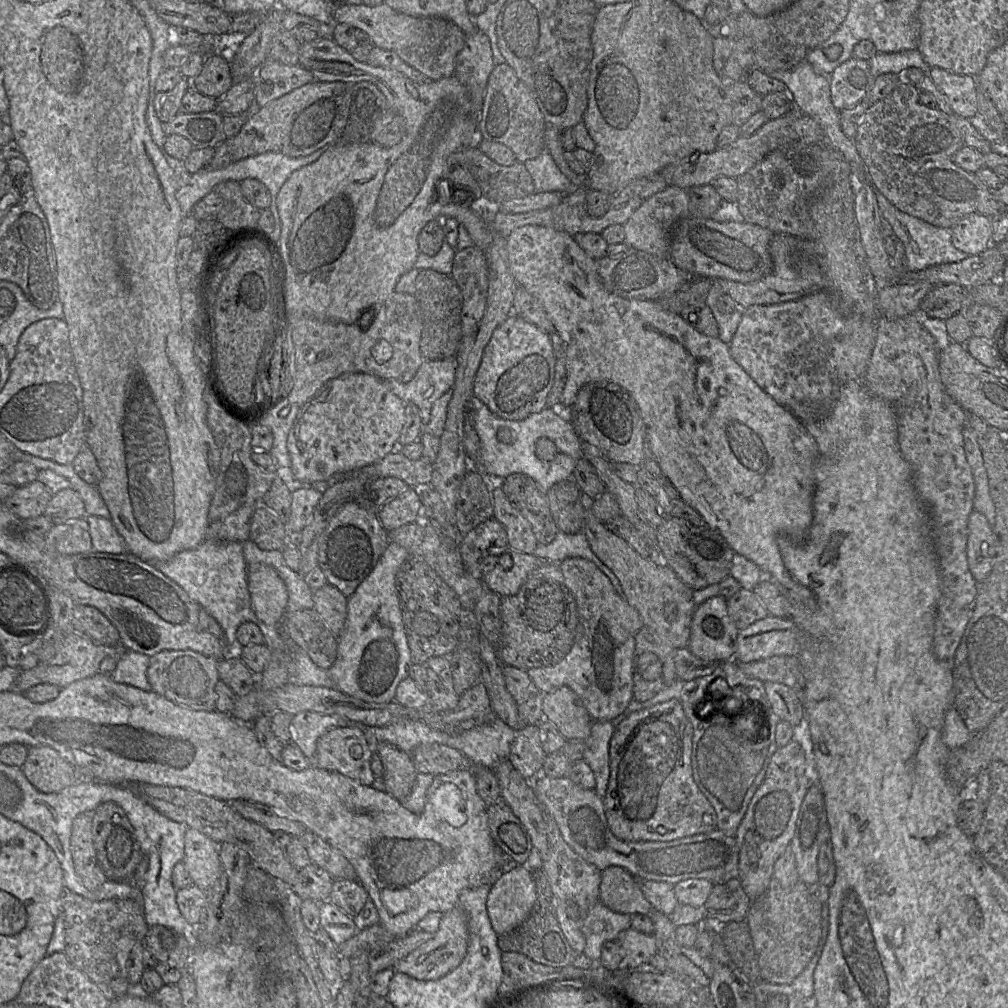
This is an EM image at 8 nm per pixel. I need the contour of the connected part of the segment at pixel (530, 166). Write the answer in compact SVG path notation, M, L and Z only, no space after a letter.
M546 148L537 158L527 160L524 165L533 179L535 193L559 192L567 195L576 188L560 171Z

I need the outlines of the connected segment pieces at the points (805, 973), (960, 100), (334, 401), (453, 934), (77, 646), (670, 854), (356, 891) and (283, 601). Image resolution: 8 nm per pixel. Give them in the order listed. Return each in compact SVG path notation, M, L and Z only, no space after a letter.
M828 900L822 903L822 933L817 947L816 953L805 967L805 969L799 974L790 984L797 992L799 992L802 997L807 1001L812 1003L814 997L814 979L813 974L818 961L821 957L822 950L826 943L828 933L829 933L829 905Z
M931 67L928 76L947 97L955 115L970 119L978 113L976 77L953 74L938 67Z
M345 373L328 381L300 408L287 439L294 478L301 485L331 483L336 476L347 476L376 463L398 448L405 423L406 404L382 380L367 373Z
M457 904L443 913L439 929L434 933L433 937L399 960L393 969L418 980L437 980L461 963L467 951L468 939L467 917Z
M73 630L66 635L60 650L53 658L46 662L39 662L36 667L30 670L21 670L10 691L25 694L29 689L39 684L53 684L63 689L73 682L95 675L106 657L119 659L126 650L121 643L115 646L102 645Z
M539 775L534 780L528 780L531 782L531 786L533 788L533 791L535 793L535 796L544 809L556 822L561 835L564 839L564 841L574 850L578 855L580 855L584 860L586 860L588 863L593 864L596 866L599 870L603 871L608 866L616 865L624 868L627 870L630 874L632 874L637 879L645 879L645 880L654 880L654 881L660 881L660 882L667 882L669 884L675 885L676 883L686 880L689 878L696 878L696 879L706 879L709 880L713 884L720 884L725 883L730 879L738 878L739 875L739 850L736 843L736 839L733 836L726 835L721 830L715 829L710 832L706 833L700 833L672 841L637 841L637 842L631 842L631 841L622 841L619 840L615 835L612 833L608 821L605 815L604 805L603 805L603 798L601 798L594 789L585 789L581 787L580 785L574 783L570 778L563 777L563 778L552 778L548 777L546 775Z
M334 880L329 901L354 918L364 907L368 893L358 880Z
M263 563L248 564L248 589L257 618L278 627L288 606L287 586L278 572Z

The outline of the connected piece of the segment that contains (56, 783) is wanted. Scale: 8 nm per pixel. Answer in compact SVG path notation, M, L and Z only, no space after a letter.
M50 746L29 747L29 754L21 768L29 782L39 791L57 793L80 781L75 768Z

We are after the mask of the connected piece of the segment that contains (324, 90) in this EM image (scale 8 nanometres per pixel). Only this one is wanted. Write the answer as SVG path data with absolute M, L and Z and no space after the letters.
M315 80L269 102L257 113L246 116L246 122L237 135L226 138L215 147L215 153L207 169L223 169L234 162L265 152L277 152L295 158L308 156L325 145L339 141L350 115L351 85L342 81Z

